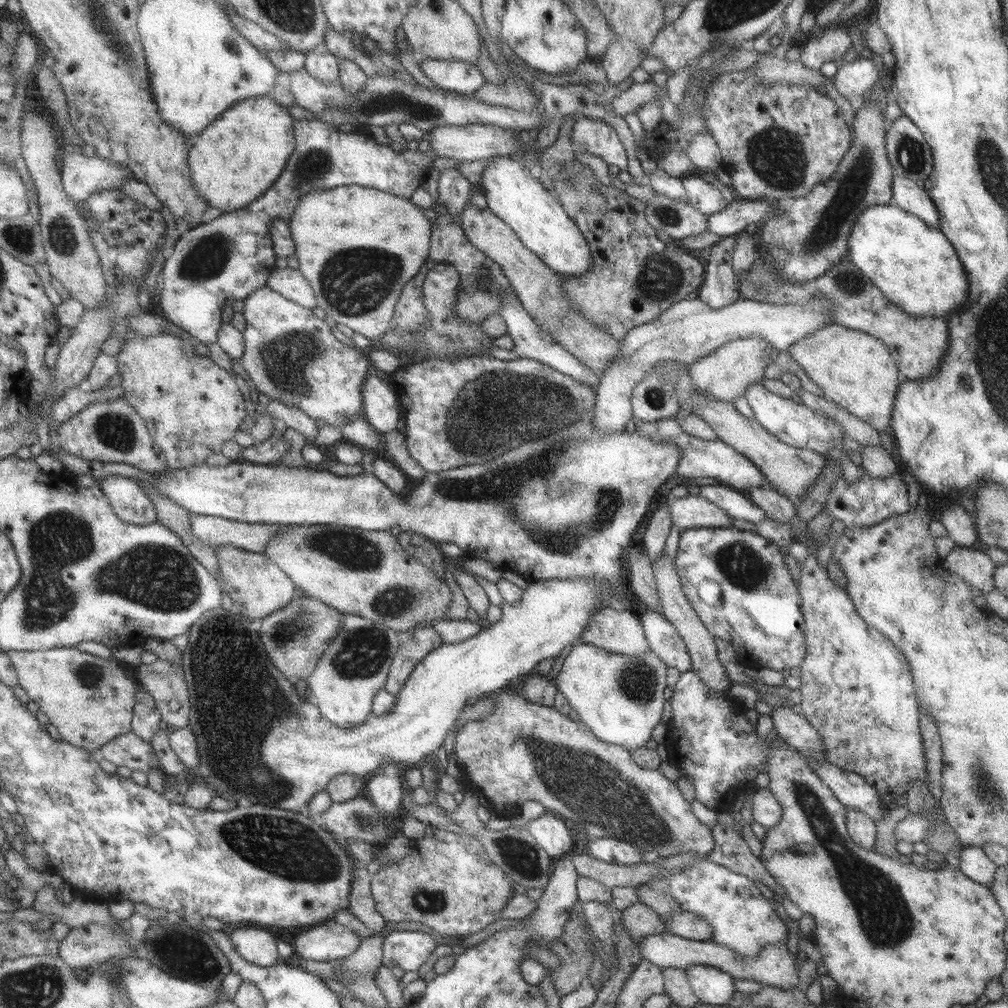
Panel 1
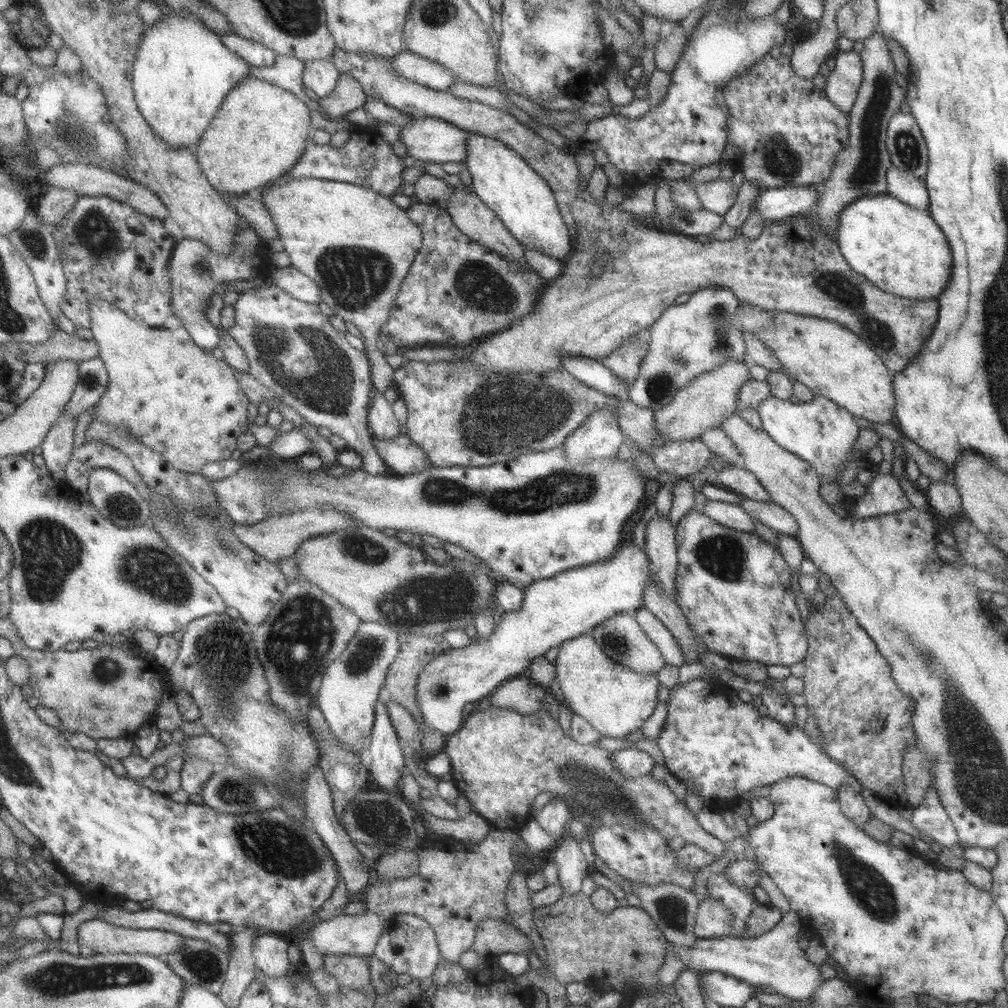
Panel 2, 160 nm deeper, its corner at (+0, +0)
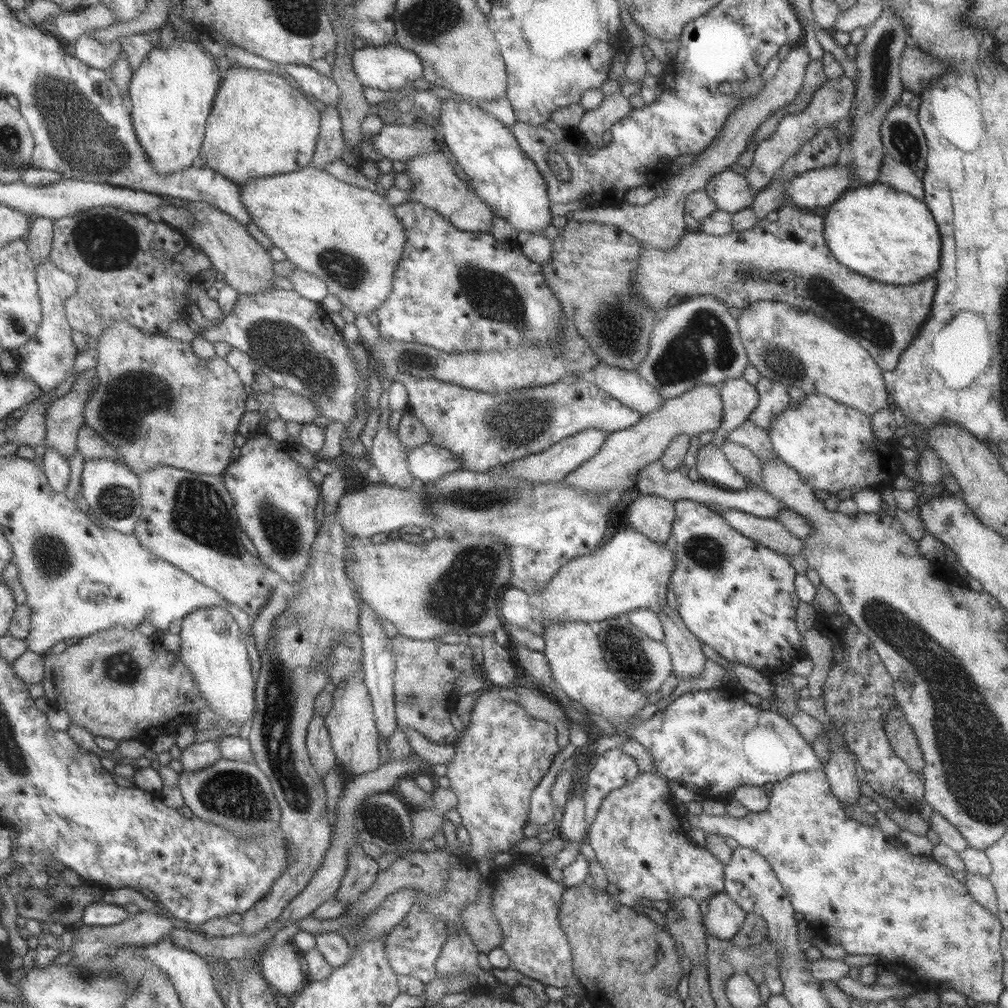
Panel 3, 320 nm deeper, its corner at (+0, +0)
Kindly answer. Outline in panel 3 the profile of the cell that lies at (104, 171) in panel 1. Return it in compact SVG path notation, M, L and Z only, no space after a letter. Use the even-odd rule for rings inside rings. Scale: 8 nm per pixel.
M39 216L31 219L24 242L28 248L29 259L31 259L34 267L49 257L52 236L53 221L50 218Z

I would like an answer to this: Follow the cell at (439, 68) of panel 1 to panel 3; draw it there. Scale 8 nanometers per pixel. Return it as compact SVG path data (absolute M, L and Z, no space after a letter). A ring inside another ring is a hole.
M396 42L385 46L366 46L352 49L347 57L353 72L362 86L379 91L404 90L411 85L421 85L422 64L413 52L401 48Z

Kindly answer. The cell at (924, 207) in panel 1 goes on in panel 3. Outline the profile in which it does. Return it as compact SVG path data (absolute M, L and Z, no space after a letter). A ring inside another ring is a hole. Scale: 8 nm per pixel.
M883 153L878 172L881 184L889 185L891 188L906 192L913 198L923 201L922 180L915 176L913 170L902 162L897 162L890 154Z

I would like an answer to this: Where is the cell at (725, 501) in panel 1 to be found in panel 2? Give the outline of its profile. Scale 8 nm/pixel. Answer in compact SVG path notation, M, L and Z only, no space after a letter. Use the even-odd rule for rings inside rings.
M740 497L737 506L743 508L753 520L764 524L773 533L782 532L791 537L798 533L798 524L792 514L771 502L759 502L750 498Z

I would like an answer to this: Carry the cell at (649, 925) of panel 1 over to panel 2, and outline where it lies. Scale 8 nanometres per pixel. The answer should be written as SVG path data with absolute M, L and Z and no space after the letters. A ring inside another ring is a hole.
M579 890L559 897L553 904L537 907L532 918L542 939L545 965L561 986L579 982L586 983L595 992L613 992L623 1007L643 995L664 993L657 987L657 973L663 964L668 942L641 907L626 904L600 913L592 905L590 896Z

